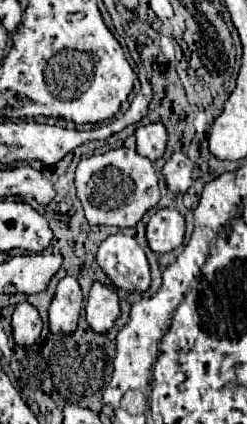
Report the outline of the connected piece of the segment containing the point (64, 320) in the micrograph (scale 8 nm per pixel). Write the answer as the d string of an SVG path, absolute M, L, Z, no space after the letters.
M67 275L59 281L57 293L49 307L49 331L53 335L71 335L77 329L79 313L83 307L81 287L75 277Z

